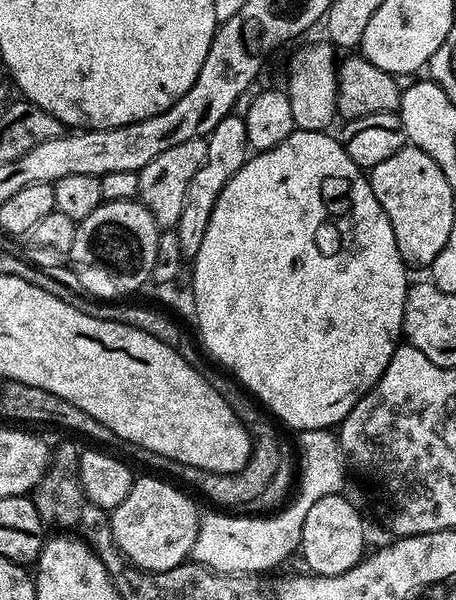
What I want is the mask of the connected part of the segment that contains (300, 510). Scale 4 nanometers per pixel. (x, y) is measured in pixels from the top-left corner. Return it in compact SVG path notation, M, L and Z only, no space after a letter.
M315 428L299 431L295 436L300 454L298 481L291 500L279 511L264 514L229 514L208 512L201 515L198 538L192 547L191 559L218 573L255 575L282 563L297 553L301 544L302 527L307 513L319 499L339 495L344 486L346 457L340 448L339 437L331 430Z

